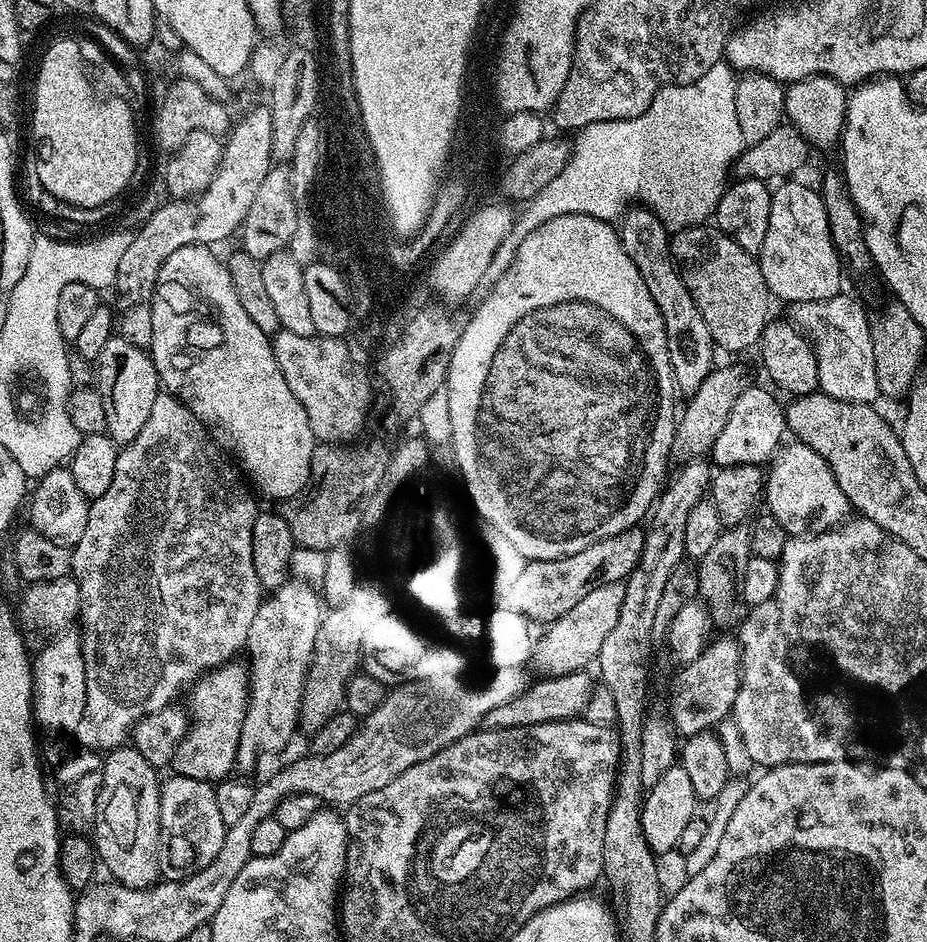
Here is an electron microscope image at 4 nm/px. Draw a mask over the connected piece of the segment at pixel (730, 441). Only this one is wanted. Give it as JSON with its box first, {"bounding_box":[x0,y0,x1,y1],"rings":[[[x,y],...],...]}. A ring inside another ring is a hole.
{"bounding_box":[710,386,786,468],"rings":[[[749,386],[738,402],[734,402],[734,410],[730,410],[730,418],[726,418],[726,426],[722,426],[722,434],[718,434],[710,453],[711,463],[716,468],[751,464],[764,466],[781,447],[783,436],[786,436],[786,412],[782,404],[780,408],[779,402],[771,396],[773,393],[765,388]]]}

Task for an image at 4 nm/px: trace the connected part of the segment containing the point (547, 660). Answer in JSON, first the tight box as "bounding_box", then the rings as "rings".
{"bounding_box":[531,580,626,678],"rings":[[[623,580],[599,584],[569,612],[562,614],[562,618],[551,621],[547,625],[548,633],[539,637],[536,653],[531,658],[531,663],[536,664],[537,670],[541,672],[539,675],[549,678],[574,674],[585,671],[589,667],[587,664],[595,665],[602,650],[602,641],[609,636],[610,630],[614,630],[614,625],[618,622],[624,598],[626,586]]]}

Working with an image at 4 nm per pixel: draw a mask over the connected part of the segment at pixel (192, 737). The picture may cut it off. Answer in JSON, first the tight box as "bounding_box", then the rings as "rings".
{"bounding_box":[170,662,249,782],"rings":[[[229,662],[201,676],[187,693],[190,723],[170,765],[175,775],[211,782],[224,781],[233,775],[249,695],[249,665],[240,663]]]}

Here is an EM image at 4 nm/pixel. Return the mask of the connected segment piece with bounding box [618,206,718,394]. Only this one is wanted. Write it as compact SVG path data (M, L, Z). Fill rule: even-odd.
M632 206L620 217L618 231L626 254L630 254L630 262L638 266L638 274L642 274L646 290L650 290L650 298L654 298L654 306L658 306L662 314L672 378L677 389L684 394L694 393L712 373L712 359L718 352L706 326L706 318L702 318L702 310L698 310L694 298L690 298L690 290L686 290L686 282L682 282L676 261L672 259L669 229L652 213L651 208Z

